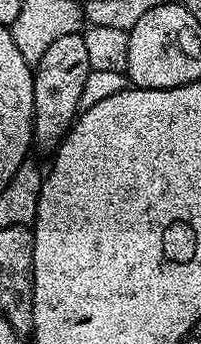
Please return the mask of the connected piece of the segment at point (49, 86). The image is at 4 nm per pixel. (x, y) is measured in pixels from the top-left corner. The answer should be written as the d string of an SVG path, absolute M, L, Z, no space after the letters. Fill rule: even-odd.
M83 32L62 35L62 39L50 43L46 55L42 55L42 59L35 62L32 74L34 83L32 140L37 150L39 148L55 150L56 146L64 140L64 136L72 127L72 122L81 112L82 91L92 71Z

